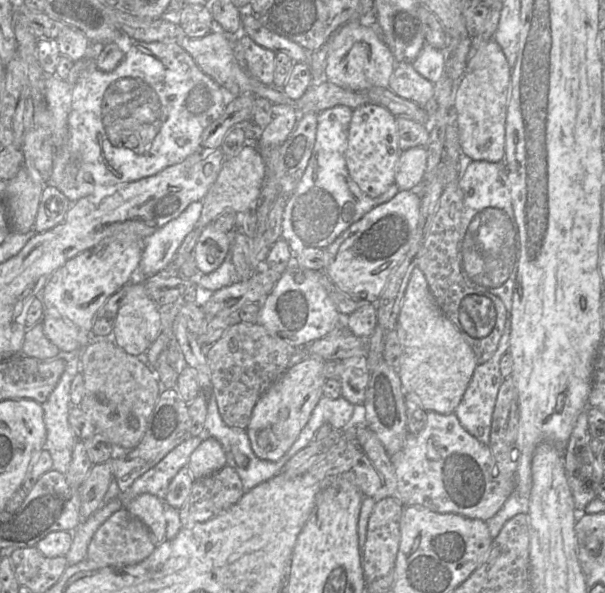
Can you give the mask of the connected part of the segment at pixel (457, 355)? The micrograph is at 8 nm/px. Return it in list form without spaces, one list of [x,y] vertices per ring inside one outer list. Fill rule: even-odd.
[[[418,267],[414,268],[410,276],[396,331],[403,350],[397,372],[404,390],[404,398],[405,393],[413,392],[419,397],[425,411],[440,414],[454,413],[468,387],[477,362],[472,348],[439,308],[429,289],[425,275]]]

